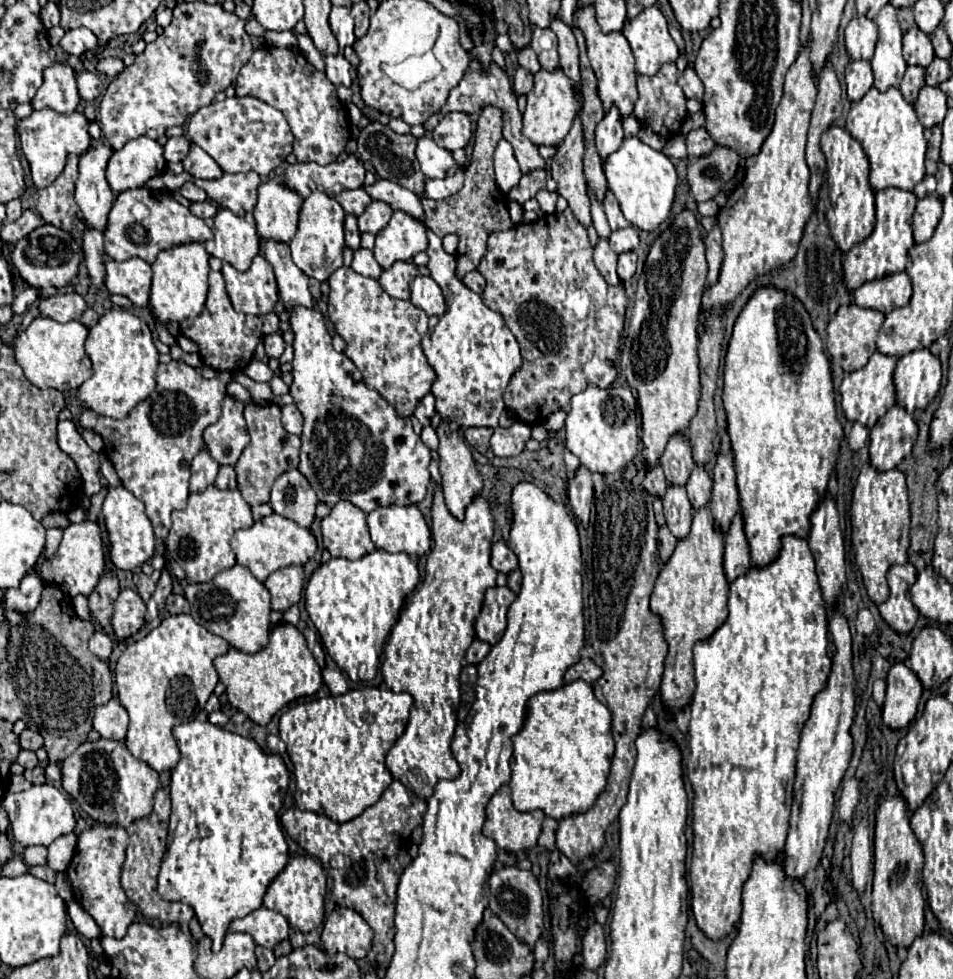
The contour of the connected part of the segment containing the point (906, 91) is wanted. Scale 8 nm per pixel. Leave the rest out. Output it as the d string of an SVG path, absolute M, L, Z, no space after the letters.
M909 67L907 69L907 73L905 73L905 77L903 77L903 83L901 83L901 93L903 93L903 97L905 97L905 101L907 103L915 103L917 101L917 95L919 95L919 89L925 85L925 81L923 81L923 75L925 75L925 69L923 67Z

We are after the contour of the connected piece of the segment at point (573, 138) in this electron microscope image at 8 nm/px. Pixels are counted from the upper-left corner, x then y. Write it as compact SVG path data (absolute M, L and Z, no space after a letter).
M579 117L573 121L571 131L551 157L551 177L557 181L557 193L569 203L569 209L581 225L591 225L587 181L583 177L583 125Z

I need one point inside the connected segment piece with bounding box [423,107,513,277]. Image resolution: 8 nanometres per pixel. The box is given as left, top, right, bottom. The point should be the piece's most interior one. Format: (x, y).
(479, 208)

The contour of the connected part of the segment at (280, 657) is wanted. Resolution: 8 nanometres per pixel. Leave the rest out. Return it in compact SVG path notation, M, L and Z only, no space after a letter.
M289 623L273 627L271 641L265 649L251 655L231 647L225 655L217 657L213 665L219 673L221 683L225 683L229 703L257 725L267 725L279 709L283 709L295 699L315 695L323 685L321 669L313 659L311 651L307 649L305 637L297 627Z

